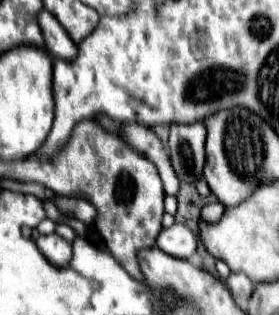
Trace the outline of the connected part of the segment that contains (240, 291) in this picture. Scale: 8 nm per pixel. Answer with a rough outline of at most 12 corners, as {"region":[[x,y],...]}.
{"region":[[230,274],[226,280],[236,298],[248,298],[252,282],[244,274]]}

